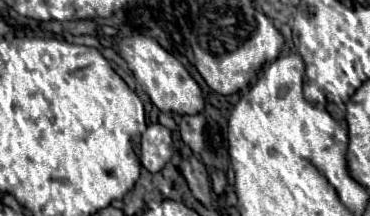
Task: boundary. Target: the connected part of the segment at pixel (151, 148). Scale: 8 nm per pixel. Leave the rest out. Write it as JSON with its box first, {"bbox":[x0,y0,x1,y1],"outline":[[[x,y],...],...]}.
{"bbox":[140,124,172,172],"outline":[[[150,124],[142,134],[140,162],[148,172],[160,172],[172,158],[170,130],[162,124]]]}

